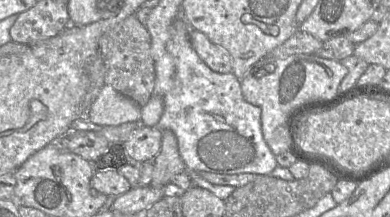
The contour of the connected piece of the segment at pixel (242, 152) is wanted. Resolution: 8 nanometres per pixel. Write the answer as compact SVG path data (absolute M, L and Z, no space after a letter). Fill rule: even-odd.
M176 18L166 27L166 33L158 33L158 28L152 26L150 31L150 53L155 68L155 87L153 96L162 98L163 114L157 123L161 131L172 131L178 142L179 154L191 175L194 185L207 189L218 198L225 200L235 187L214 185L203 179L198 172L213 172L220 174L255 173L270 175L278 166L275 154L264 139L261 125L261 108L248 103L242 94L240 80L231 72L220 74L212 71L204 64L191 46L189 37L191 28L183 18Z

